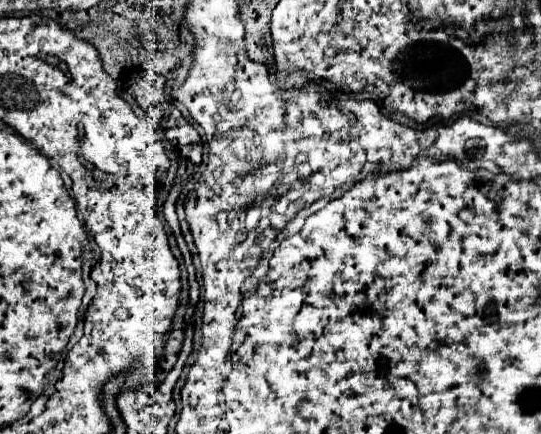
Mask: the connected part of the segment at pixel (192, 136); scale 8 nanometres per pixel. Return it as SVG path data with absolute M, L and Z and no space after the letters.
M186 123L185 126L177 125L165 131L165 137L169 141L175 141L179 145L202 145L201 137L194 127Z

